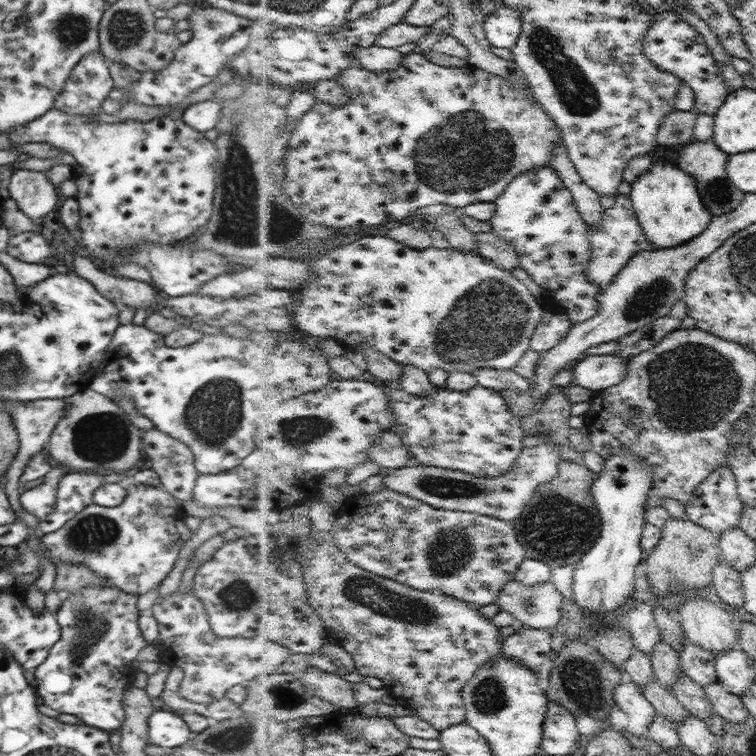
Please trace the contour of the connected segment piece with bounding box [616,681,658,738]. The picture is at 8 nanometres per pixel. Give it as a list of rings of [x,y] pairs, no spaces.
[[[632,681],[620,684],[616,697],[617,704],[630,714],[628,730],[637,734],[638,738],[642,738],[642,735],[646,737],[658,714],[645,690]]]

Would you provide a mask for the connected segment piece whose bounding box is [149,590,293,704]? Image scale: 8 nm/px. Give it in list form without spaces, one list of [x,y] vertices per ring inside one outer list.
[[[178,590],[166,600],[156,600],[149,613],[158,621],[160,662],[170,668],[176,664],[182,668],[183,678],[178,694],[196,704],[222,700],[233,686],[246,685],[256,676],[284,672],[285,662],[293,654],[292,649],[272,637],[218,637],[212,632],[204,604],[193,596],[193,592],[183,594]]]

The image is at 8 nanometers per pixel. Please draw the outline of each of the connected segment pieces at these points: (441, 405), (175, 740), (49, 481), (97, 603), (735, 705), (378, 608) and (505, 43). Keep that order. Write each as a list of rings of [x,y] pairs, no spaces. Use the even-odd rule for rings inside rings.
[[[480,384],[472,390],[460,392],[446,385],[438,388],[440,392],[436,396],[414,396],[404,388],[385,388],[400,419],[398,433],[412,448],[416,463],[491,478],[505,476],[506,472],[517,468],[526,448],[524,419],[513,412],[498,390]]]
[[[154,711],[148,717],[147,742],[162,748],[181,747],[193,735],[176,712]]]
[[[54,466],[43,477],[43,484],[21,492],[19,501],[22,511],[28,512],[40,521],[50,515],[53,512],[54,503],[57,501],[59,481],[66,474],[65,469],[64,467]]]
[[[108,586],[84,588],[62,602],[55,614],[61,637],[50,649],[46,660],[35,668],[34,673],[35,690],[42,696],[43,704],[62,714],[74,714],[79,718],[81,725],[110,733],[120,731],[126,719],[122,697],[126,694],[126,689],[133,684],[137,674],[131,664],[138,652],[149,645],[138,626],[139,616],[142,614],[137,609],[138,599],[137,595],[130,595]]]
[[[718,678],[710,686],[706,686],[704,692],[712,703],[713,712],[721,716],[724,722],[740,724],[751,716],[741,698],[732,694]]]
[[[312,532],[310,537],[314,537],[316,542],[288,546],[296,549],[302,561],[313,608],[322,615],[331,639],[354,655],[357,672],[365,677],[382,678],[395,698],[402,696],[410,700],[417,714],[432,721],[440,730],[466,723],[466,685],[490,660],[504,653],[505,641],[502,641],[500,626],[492,618],[484,616],[477,605],[449,596],[444,591],[414,588],[354,564],[332,532]]]
[[[504,4],[498,13],[487,18],[486,31],[490,43],[497,48],[512,50],[518,47],[524,31],[524,21],[519,11]]]

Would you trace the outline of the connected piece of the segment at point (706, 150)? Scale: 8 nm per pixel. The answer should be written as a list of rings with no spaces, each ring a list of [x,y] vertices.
[[[711,138],[706,142],[695,141],[686,147],[680,153],[679,163],[681,167],[694,175],[698,180],[701,194],[704,197],[704,203],[709,208],[713,216],[724,216],[732,210],[736,210],[744,200],[745,191],[741,191],[733,182],[730,176],[726,174],[726,165],[728,165],[729,154],[724,152]]]

